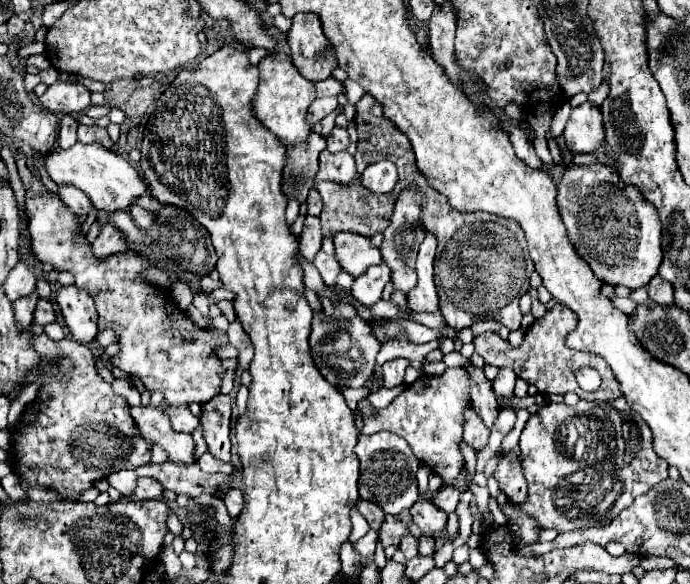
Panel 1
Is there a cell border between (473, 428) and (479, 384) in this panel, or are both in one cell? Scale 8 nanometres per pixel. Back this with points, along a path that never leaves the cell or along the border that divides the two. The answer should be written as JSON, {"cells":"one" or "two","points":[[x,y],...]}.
{"cells":"two","points":[[470,406],[478,413],[478,416],[482,417],[484,424],[486,424],[486,426],[490,429]]}

